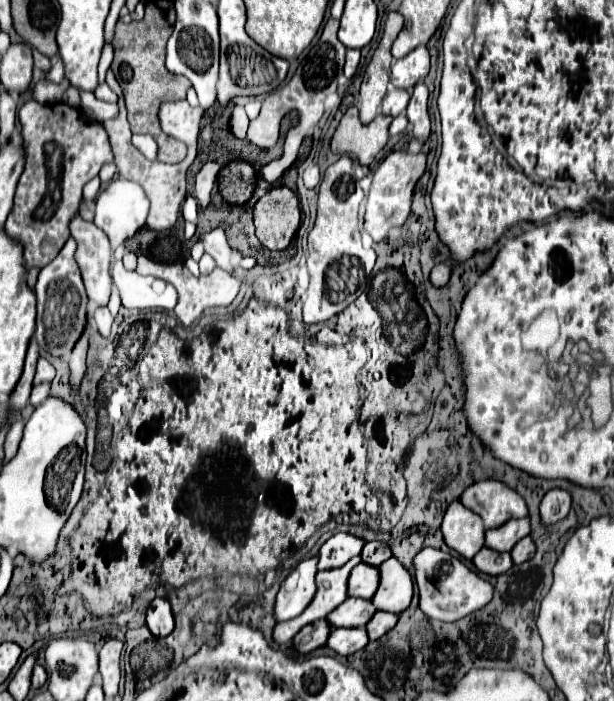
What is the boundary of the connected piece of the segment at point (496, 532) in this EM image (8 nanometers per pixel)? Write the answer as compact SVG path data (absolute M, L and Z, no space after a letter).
M514 519L504 523L500 529L488 529L486 531L486 547L498 553L508 553L520 539L524 539L530 533L530 519Z

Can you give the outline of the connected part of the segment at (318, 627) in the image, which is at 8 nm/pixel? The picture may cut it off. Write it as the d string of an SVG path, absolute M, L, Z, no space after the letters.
M326 619L314 621L312 625L306 625L304 629L300 629L296 633L296 637L292 639L292 651L306 655L306 653L322 647L328 639L328 633L330 633L330 627L328 627Z

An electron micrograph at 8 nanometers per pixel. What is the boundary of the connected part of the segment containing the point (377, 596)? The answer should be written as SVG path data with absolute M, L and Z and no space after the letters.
M390 557L380 567L380 585L372 597L378 611L402 613L412 601L412 575L400 565L398 559Z

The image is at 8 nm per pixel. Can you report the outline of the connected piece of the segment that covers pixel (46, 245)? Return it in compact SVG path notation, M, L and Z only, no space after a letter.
M28 101L20 107L18 115L26 147L26 167L4 227L10 237L22 241L26 267L30 269L48 265L60 253L70 237L70 221L80 211L84 185L98 175L104 163L114 163L114 155L104 125L86 121L78 107Z

